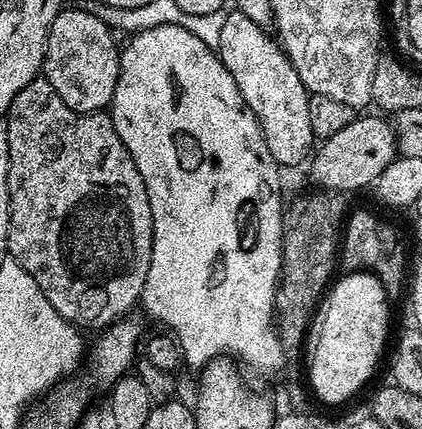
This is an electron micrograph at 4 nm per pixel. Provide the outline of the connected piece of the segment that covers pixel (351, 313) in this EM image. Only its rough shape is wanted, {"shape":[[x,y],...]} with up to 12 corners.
{"shape":[[335,278],[305,336],[308,387],[346,403],[388,347],[391,300]]}

